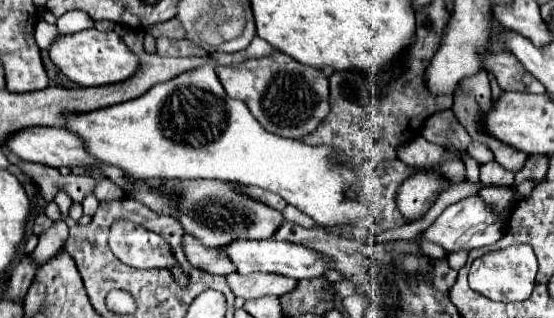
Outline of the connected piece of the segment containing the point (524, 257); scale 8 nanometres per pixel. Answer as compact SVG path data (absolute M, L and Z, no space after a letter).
M528 244L508 246L498 252L490 252L478 260L474 260L470 268L470 288L480 292L482 296L498 302L520 302L528 298L534 290L534 276L536 276L536 254Z

